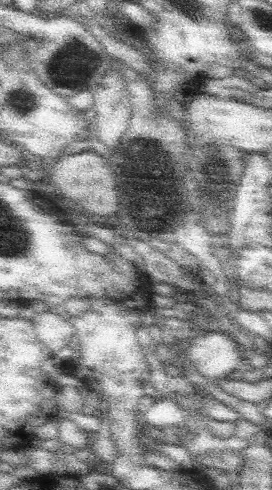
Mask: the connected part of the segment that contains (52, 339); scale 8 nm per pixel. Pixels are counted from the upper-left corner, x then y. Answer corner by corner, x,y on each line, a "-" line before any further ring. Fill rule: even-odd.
39,308
39,319
37,320
37,334
43,342
56,353
63,345
71,345
70,339
76,336
76,330
72,320
68,321
61,315
52,314

